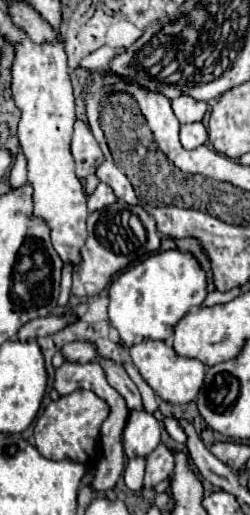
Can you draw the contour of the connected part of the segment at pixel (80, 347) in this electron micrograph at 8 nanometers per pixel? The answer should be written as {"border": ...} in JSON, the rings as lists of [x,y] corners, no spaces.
{"border":[[[72,341],[72,343],[66,343],[62,347],[62,353],[68,361],[76,361],[76,363],[88,363],[88,361],[94,361],[98,357],[98,351],[96,351],[96,345],[90,343],[90,341]]]}

